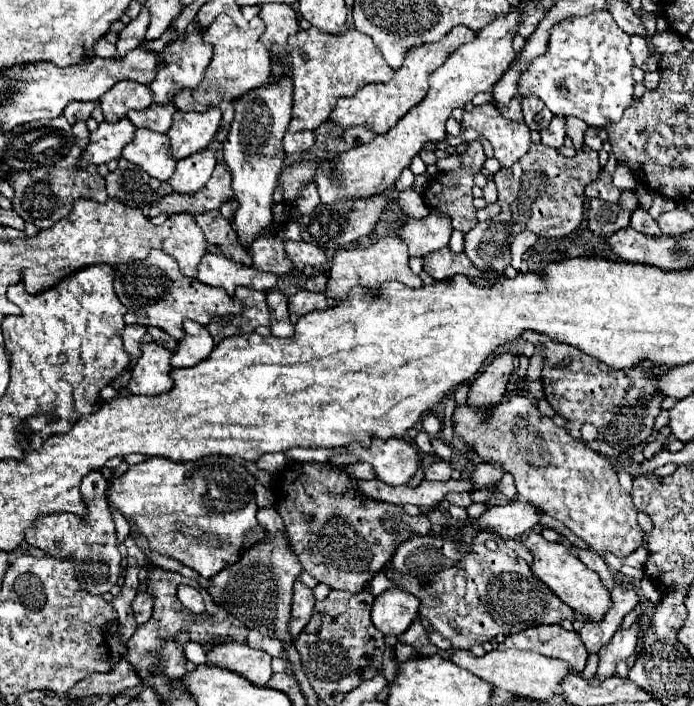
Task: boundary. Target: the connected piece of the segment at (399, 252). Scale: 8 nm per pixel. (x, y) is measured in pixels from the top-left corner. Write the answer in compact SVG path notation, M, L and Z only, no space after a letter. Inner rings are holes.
M383 237L365 249L339 249L335 253L331 269L329 269L325 295L341 301L347 297L349 289L353 289L353 287L377 289L377 285L381 285L389 279L401 281L401 283L411 285L411 287L421 287L421 279L417 275L413 275L413 271L409 269L407 245L399 237Z

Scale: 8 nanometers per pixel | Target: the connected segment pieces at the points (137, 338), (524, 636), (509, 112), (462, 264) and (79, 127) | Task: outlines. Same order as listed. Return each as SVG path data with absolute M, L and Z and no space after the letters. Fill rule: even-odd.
M125 325L123 329L123 347L129 353L129 357L137 359L141 357L141 337L145 335L145 327L143 325Z
M537 625L515 635L507 635L505 641L499 643L499 649L507 647L535 651L545 657L569 661L579 673L583 671L589 657L583 641L579 639L579 633L567 631L561 625Z
M519 99L509 101L509 105L505 105L505 107L499 105L499 109L501 109L503 117L513 119L513 121L523 121L523 117L521 117L521 101L519 101Z
M439 249L433 251L429 255L423 257L423 269L435 279L435 281L445 281L457 273L463 273L467 277L475 277L475 279L485 279L489 283L501 279L503 275L499 275L497 271L489 271L483 273L481 269L477 269L469 257L465 253L453 253L451 249Z
M79 121L79 123L73 125L73 137L75 137L75 143L77 143L81 149L87 147L87 143L89 143L89 129L87 129L85 121Z

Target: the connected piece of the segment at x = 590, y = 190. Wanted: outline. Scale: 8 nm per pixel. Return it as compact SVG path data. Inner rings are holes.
M603 169L601 171L601 175L597 177L597 181L593 181L593 185L589 185L587 189L585 189L585 197L587 199L603 199L603 201L607 201L607 203L621 203L619 199L621 199L621 193L623 193L623 189L617 189L615 185L613 185L613 181L611 181L611 175Z

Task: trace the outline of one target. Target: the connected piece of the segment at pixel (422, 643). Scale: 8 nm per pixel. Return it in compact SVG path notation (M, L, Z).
M415 619L411 623L411 627L403 635L399 635L399 643L405 643L405 645L411 645L413 649L417 649L419 657L441 655L445 659L445 651L441 651L439 647L435 647L435 645L429 643L429 637L425 635L425 629L421 625L421 619Z

